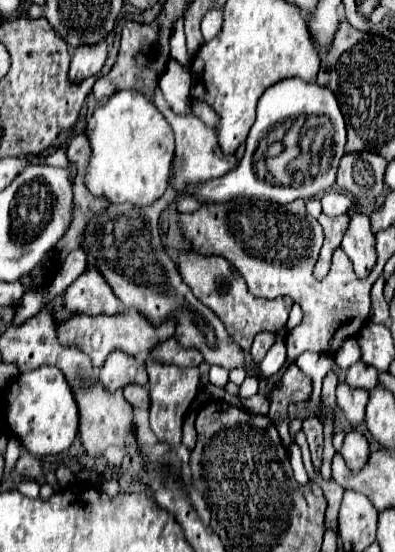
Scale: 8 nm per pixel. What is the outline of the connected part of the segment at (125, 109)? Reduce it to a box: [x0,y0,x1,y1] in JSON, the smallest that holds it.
[85,90,173,206]

